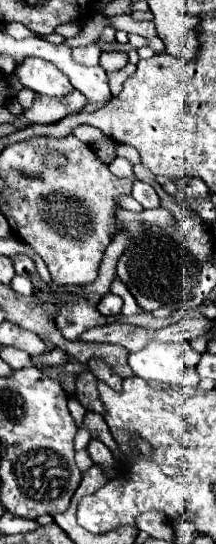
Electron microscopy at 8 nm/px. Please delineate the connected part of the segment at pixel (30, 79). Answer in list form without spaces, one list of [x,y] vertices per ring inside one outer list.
[[[26,58],[18,66],[18,80],[36,94],[60,98],[74,92],[68,76],[62,74],[52,62],[46,62],[42,58]]]

